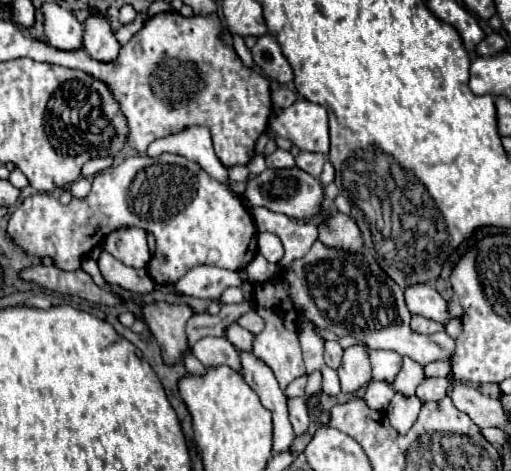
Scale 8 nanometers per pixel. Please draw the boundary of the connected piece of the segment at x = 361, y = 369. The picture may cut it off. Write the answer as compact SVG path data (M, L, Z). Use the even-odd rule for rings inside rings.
M351 345L345 349L343 363L337 369L341 391L353 393L359 387L365 387L371 381L371 365L369 365L369 353L363 345Z

